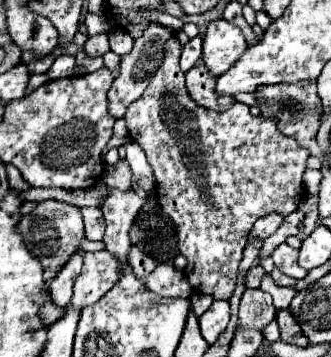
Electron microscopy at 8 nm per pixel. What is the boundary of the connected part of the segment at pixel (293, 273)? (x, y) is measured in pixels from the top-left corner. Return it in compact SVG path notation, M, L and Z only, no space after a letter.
M281 243L281 245L271 253L271 259L275 261L275 267L277 267L281 273L285 273L285 275L289 275L289 277L295 277L295 279L303 279L303 277L307 275L307 271L297 265L297 255L299 255L297 249L289 247L287 243Z

